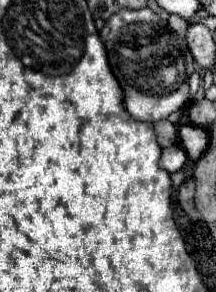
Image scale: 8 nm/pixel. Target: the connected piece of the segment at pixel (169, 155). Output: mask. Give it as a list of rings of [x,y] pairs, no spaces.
[[[173,145],[173,147],[167,147],[161,151],[161,159],[159,159],[159,165],[161,169],[167,169],[169,173],[175,173],[183,167],[187,155],[185,151],[179,147],[179,145]]]

